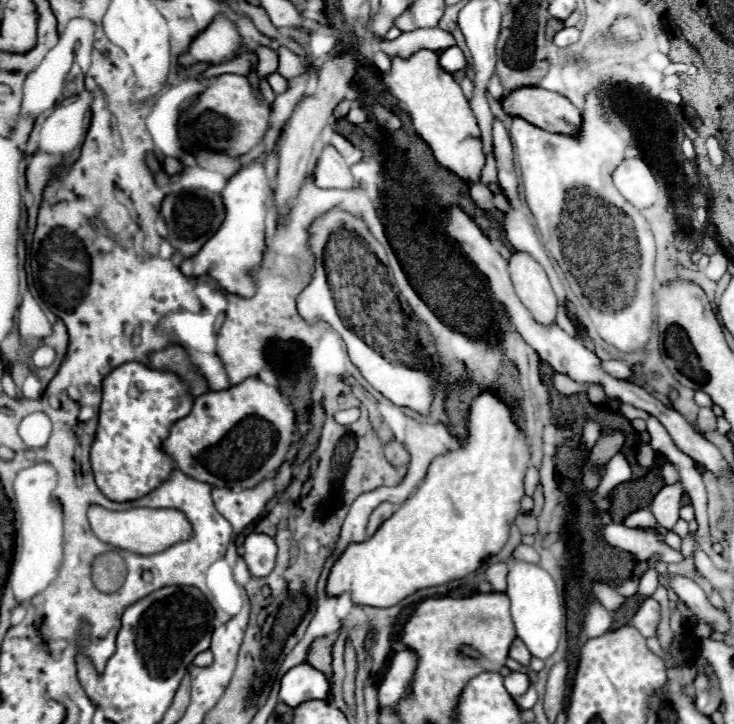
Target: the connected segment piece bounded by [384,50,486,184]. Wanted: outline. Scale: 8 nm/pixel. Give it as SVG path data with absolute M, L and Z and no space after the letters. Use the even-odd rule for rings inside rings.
M420 50L408 60L394 58L392 70L384 78L384 84L412 116L416 134L430 146L434 158L444 168L450 168L450 172L454 172L462 182L480 182L486 154L482 152L482 140L478 140L478 122L474 120L474 112L470 112L470 104L452 74L438 66L438 54Z

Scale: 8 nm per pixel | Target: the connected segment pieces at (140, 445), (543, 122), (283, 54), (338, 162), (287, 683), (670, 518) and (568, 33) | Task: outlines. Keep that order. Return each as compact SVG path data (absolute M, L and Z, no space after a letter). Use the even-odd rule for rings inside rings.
M126 362L114 368L114 372L106 376L106 380L102 380L102 404L98 412L96 438L90 448L90 462L92 462L96 486L106 498L114 502L138 500L170 478L170 472L176 468L174 468L174 460L170 460L170 456L162 452L162 440L166 440L166 436L170 434L170 424L184 418L190 412L192 404L194 404L194 396L188 384L170 370L156 370L140 362Z
M526 86L508 92L500 102L508 116L520 116L548 132L576 134L580 128L580 110L568 98L552 90Z
M283 47L283 50L279 51L278 56L280 56L280 60L277 72L284 78L290 79L306 71L310 78L317 77L317 73L311 67L306 68L300 57L287 47Z
M326 144L316 158L314 184L318 188L352 188L354 186L354 178L350 174L348 164L338 154L338 150L330 144Z
M298 664L282 676L278 702L298 708L306 700L328 700L328 692L328 678L322 672L310 664Z
M682 482L668 484L664 486L652 500L650 510L656 516L658 524L666 530L672 530L674 524L678 522L678 510L680 510L680 498L682 498Z
M562 28L556 36L554 36L554 44L556 46L570 46L574 42L580 40L580 30L578 28Z

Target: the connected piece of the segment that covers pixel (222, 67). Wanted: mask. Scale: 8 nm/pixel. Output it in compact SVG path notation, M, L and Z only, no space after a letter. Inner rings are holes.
M240 56L236 60L230 60L226 64L218 64L218 66L210 66L208 70L202 72L202 78L204 80L210 80L214 76L220 76L220 74L240 74L240 76L248 76L252 72L252 64Z

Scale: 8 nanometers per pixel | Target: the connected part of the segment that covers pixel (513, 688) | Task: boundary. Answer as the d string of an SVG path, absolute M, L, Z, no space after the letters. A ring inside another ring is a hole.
M512 672L510 676L504 678L504 688L508 690L508 694L516 700L520 698L526 690L528 690L530 682L528 682L528 676L524 672Z

